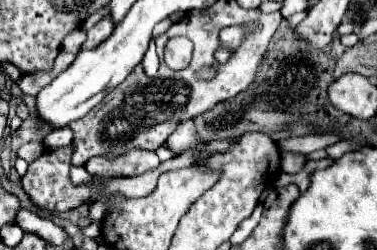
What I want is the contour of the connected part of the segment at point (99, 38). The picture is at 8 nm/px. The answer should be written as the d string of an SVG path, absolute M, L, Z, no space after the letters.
M111 17L101 19L101 21L99 21L93 29L89 29L87 33L89 33L89 35L87 35L87 41L81 45L81 49L95 49L97 45L101 45L101 43L109 37L109 33L113 33Z

